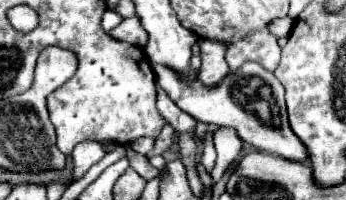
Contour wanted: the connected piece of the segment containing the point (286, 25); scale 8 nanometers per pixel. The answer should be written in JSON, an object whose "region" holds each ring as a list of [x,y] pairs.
{"region":[[[282,17],[282,19],[274,19],[274,21],[268,25],[268,29],[270,29],[272,35],[276,35],[276,37],[286,37],[286,35],[290,33],[292,25],[294,25],[294,21],[292,21],[290,17]]]}

